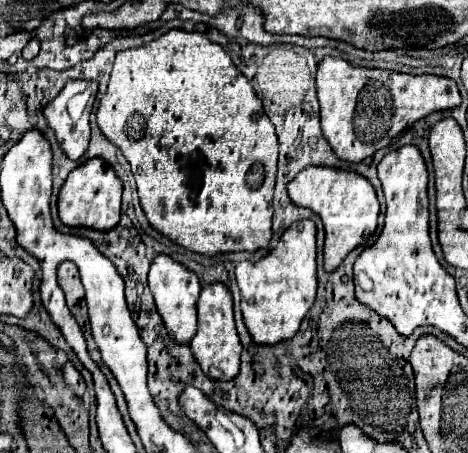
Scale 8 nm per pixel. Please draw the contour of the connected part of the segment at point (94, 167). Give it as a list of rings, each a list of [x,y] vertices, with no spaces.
[[[88,160],[80,164],[68,180],[64,182],[58,194],[58,212],[60,220],[66,226],[88,226],[94,230],[110,230],[120,220],[120,200],[122,200],[122,182],[104,160]]]

